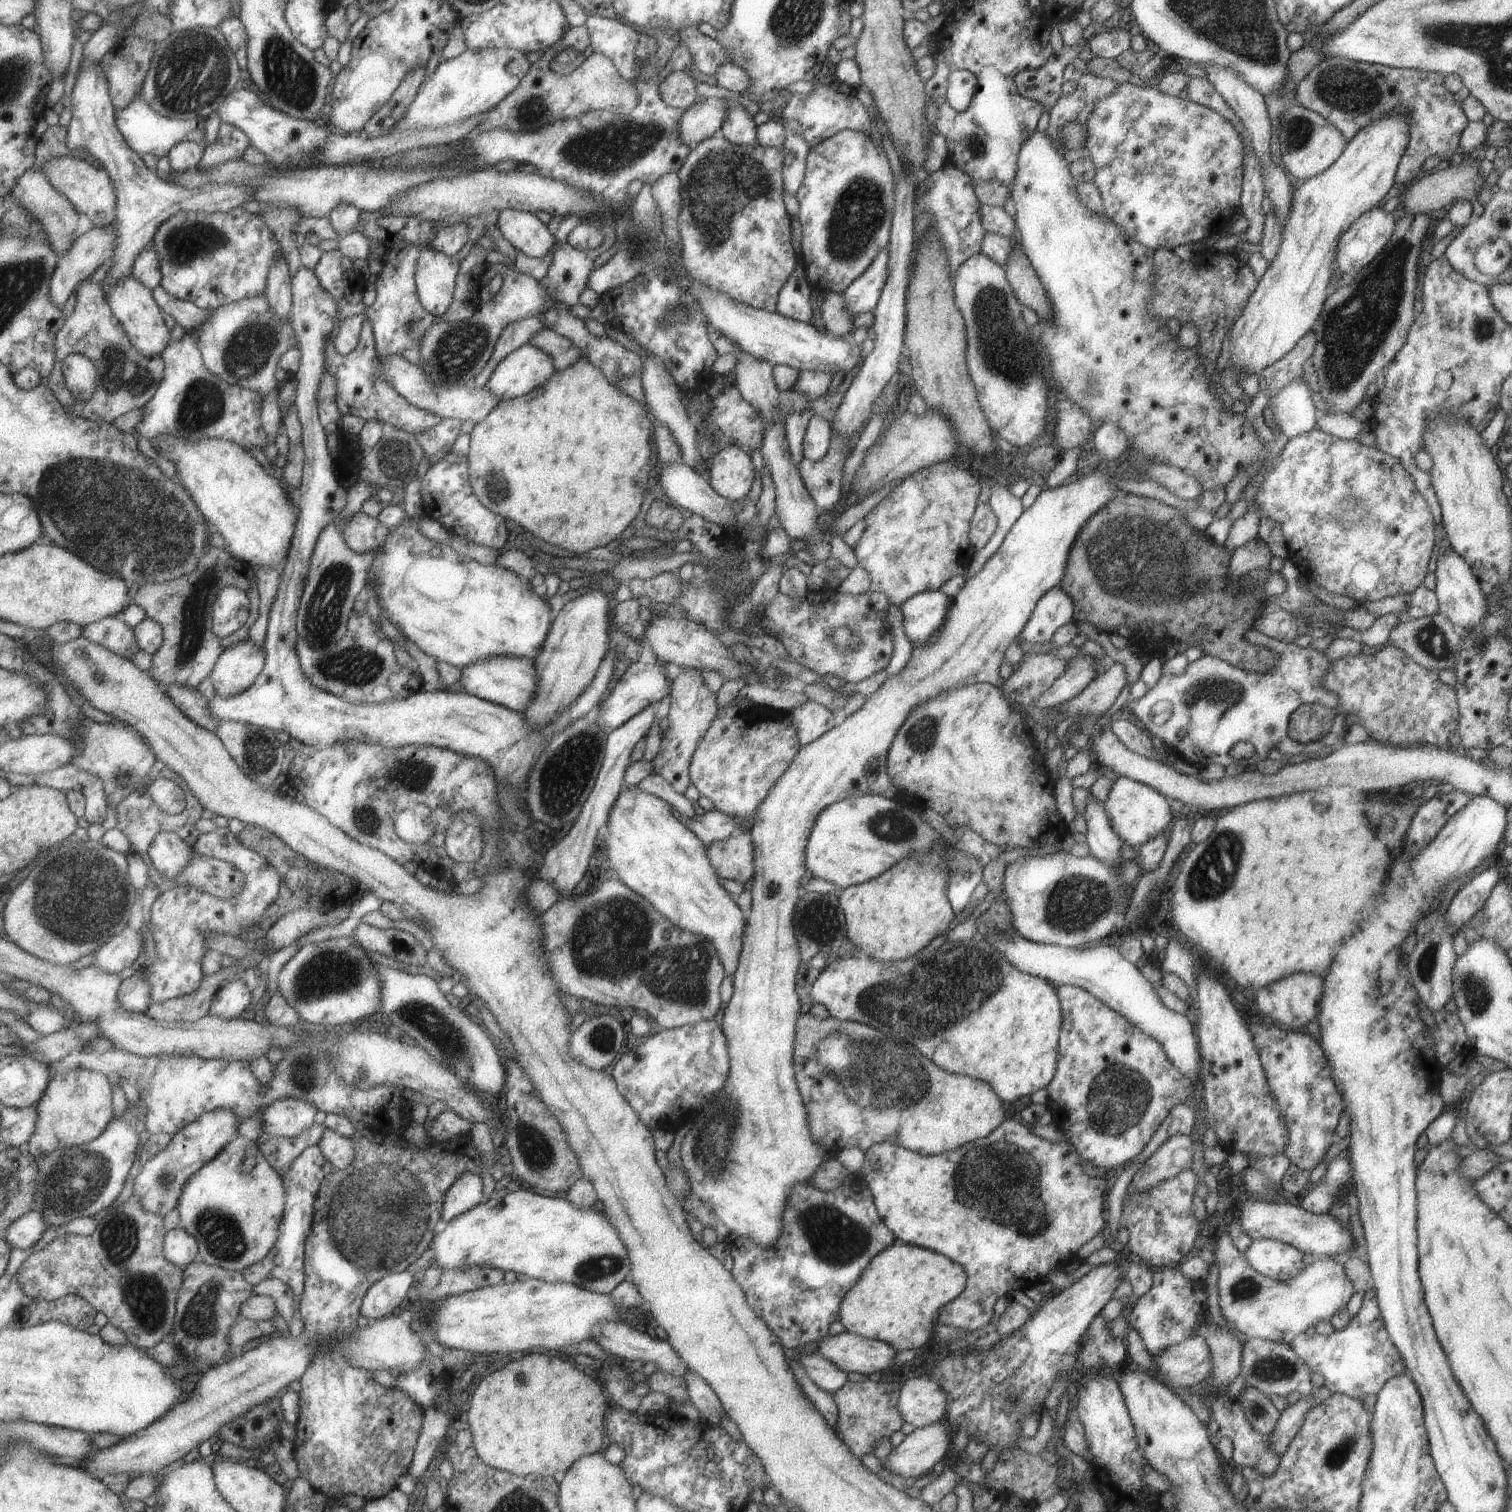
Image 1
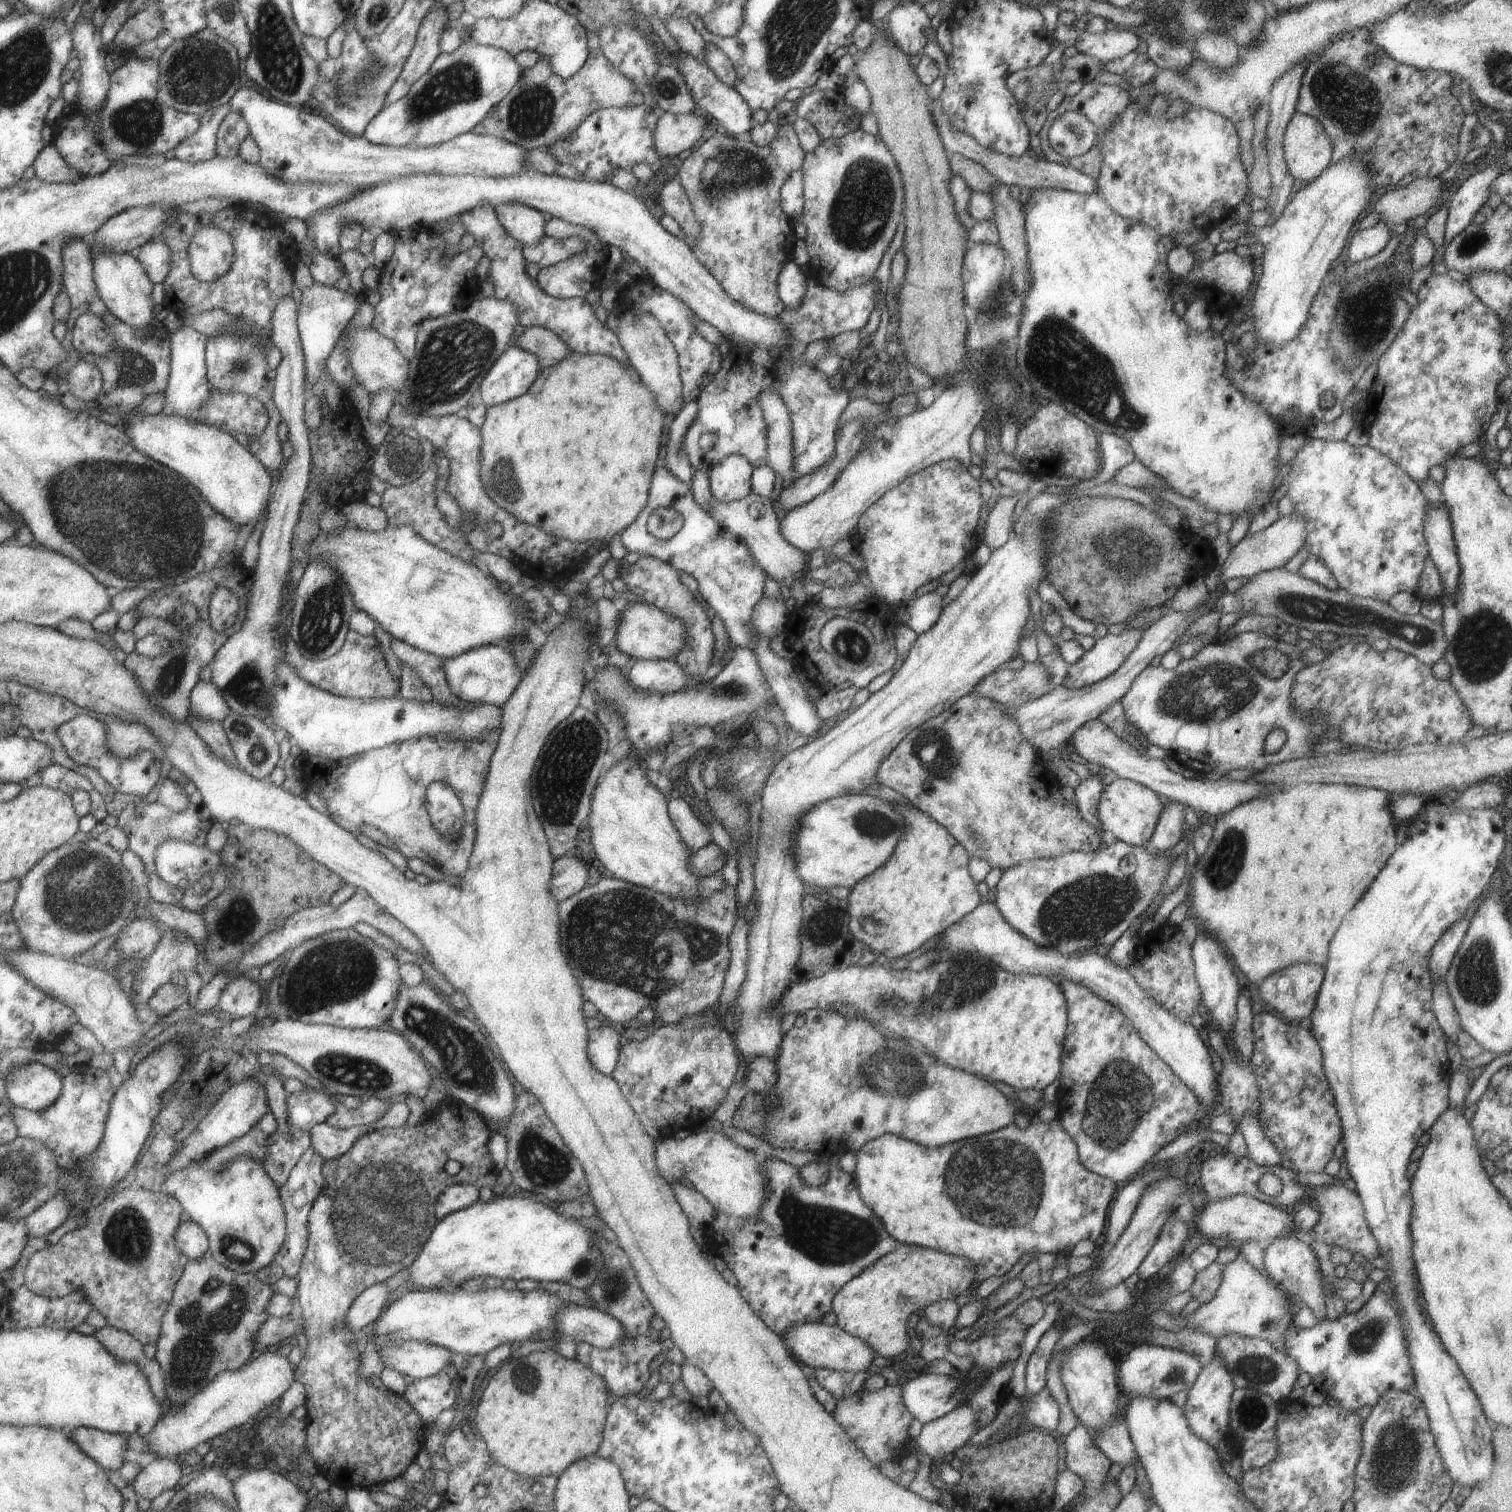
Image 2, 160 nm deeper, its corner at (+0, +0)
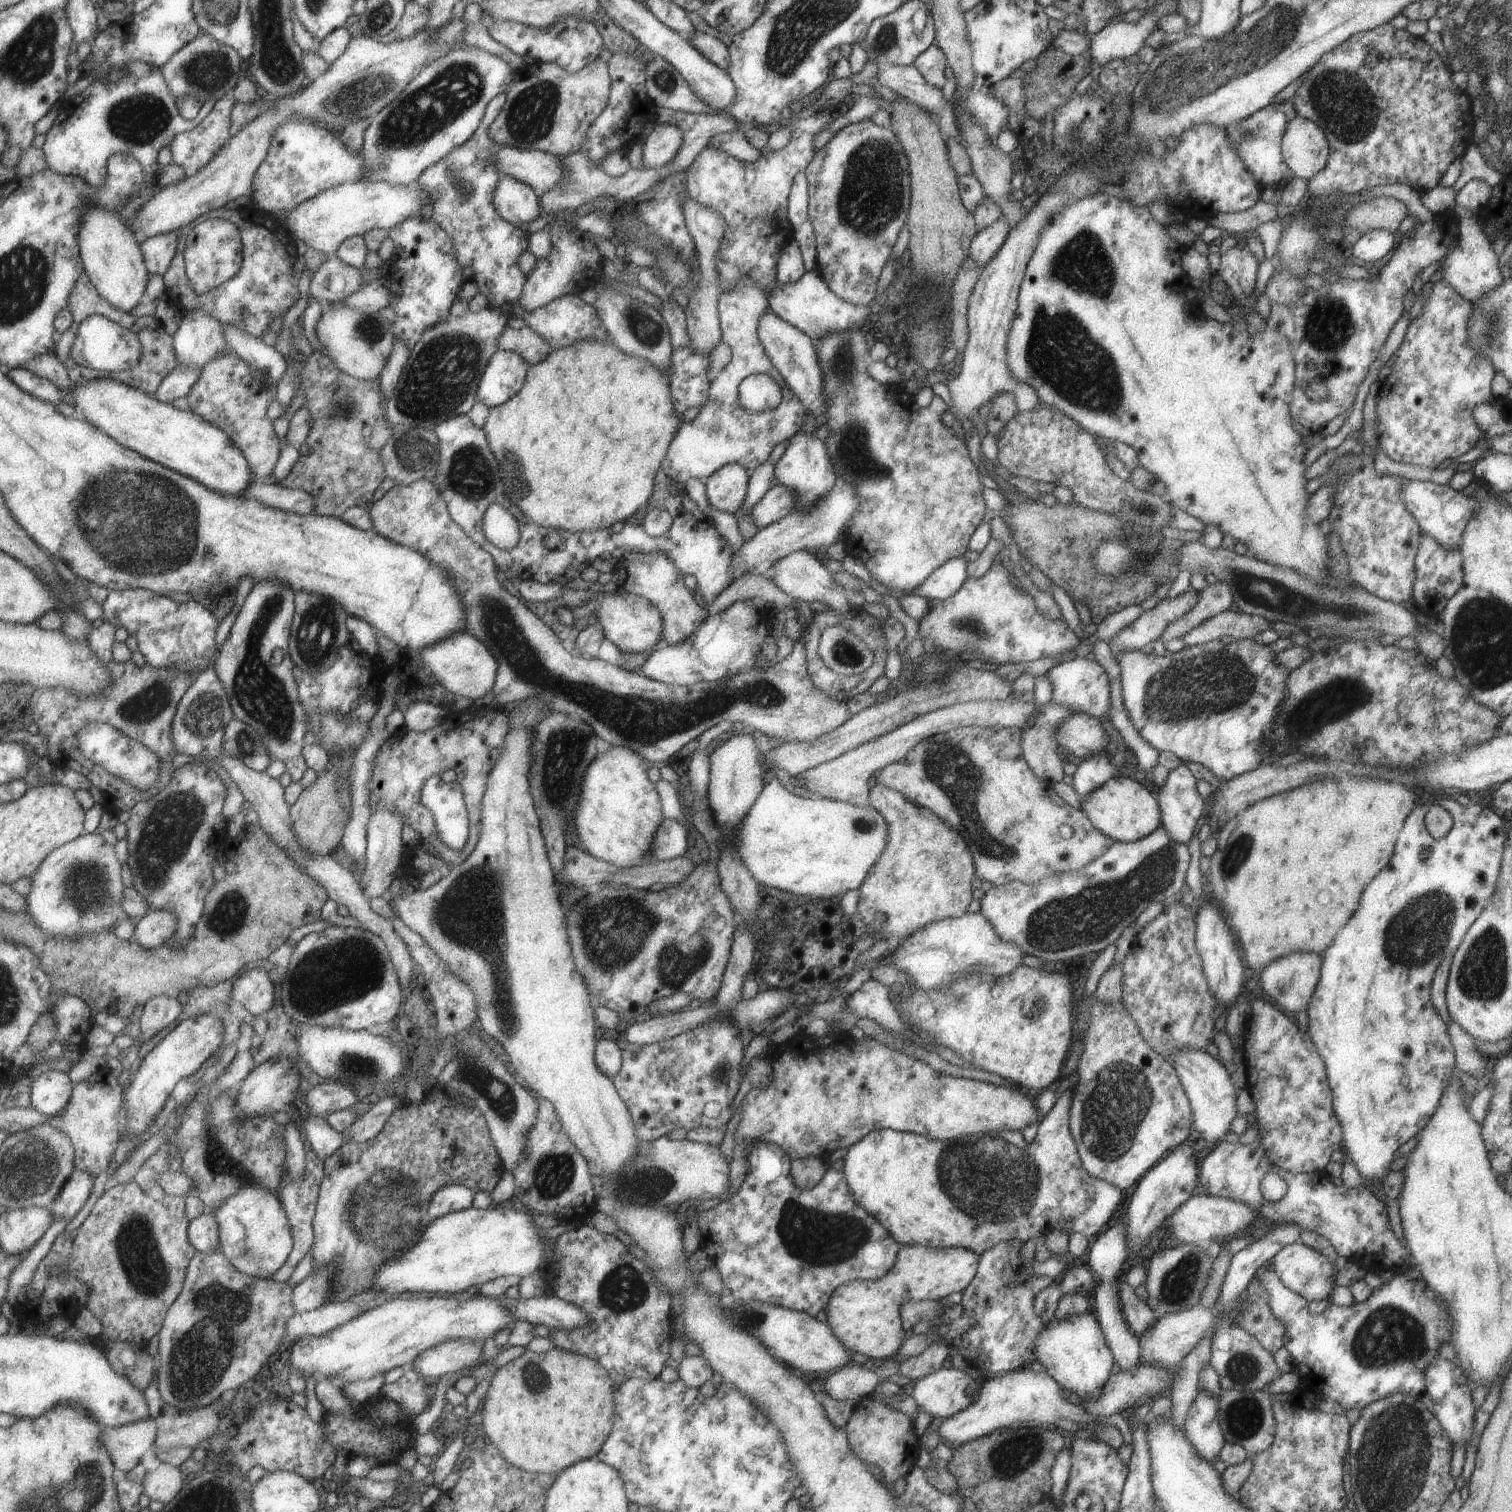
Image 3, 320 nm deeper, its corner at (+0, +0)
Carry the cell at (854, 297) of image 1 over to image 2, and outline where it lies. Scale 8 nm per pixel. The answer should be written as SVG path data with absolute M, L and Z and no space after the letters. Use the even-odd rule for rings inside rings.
M806 277L806 289L803 293L802 302L793 310L783 310L776 316L786 328L792 338L809 344L813 341L833 338L845 331L859 331L868 321L871 311L875 308L876 286L875 279L867 284L837 292L828 289L813 277Z

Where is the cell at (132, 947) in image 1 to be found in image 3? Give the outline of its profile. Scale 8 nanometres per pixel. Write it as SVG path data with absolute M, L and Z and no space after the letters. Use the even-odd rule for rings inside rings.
M150 909L137 920L135 925L135 941L143 948L159 948L174 938L178 928L178 918L173 911L167 909Z

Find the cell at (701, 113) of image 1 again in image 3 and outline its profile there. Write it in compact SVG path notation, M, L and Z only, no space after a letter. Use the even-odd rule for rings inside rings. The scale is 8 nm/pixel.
M657 123L642 144L641 164L645 169L658 169L678 151L681 132L673 125Z

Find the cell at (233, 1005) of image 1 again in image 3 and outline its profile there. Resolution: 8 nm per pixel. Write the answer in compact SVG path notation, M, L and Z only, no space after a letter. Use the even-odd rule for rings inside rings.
M262 968L242 970L233 981L230 1000L242 1004L247 1013L265 1014L276 998L273 982L267 974Z

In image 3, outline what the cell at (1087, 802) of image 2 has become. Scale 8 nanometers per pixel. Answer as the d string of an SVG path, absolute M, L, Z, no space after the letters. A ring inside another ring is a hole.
M1110 738L1109 746L1111 746L1111 752L1099 751L1095 754L1091 753L1089 756L1081 759L1076 766L1076 770L1072 774L1072 787L1080 798L1113 777L1123 775L1127 778L1132 776L1135 780L1139 779L1140 770L1137 767L1133 752L1124 744L1126 751L1122 768L1115 766L1111 762L1116 744Z

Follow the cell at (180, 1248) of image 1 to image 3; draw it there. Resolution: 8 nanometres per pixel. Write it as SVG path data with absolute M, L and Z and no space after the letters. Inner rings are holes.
M211 1212L196 1216L189 1222L186 1231L196 1252L211 1254L218 1250L218 1226Z

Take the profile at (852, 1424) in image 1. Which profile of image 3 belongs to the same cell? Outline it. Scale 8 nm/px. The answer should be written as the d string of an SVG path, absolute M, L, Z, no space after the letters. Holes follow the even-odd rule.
M864 1396L855 1405L852 1415L844 1426L850 1450L864 1463L875 1464L884 1473L884 1480L889 1486L898 1488L904 1476L916 1465L918 1457L919 1434L909 1418L873 1396Z

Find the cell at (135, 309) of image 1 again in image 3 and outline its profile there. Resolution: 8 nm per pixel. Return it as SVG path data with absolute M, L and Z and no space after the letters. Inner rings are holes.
M91 207L82 216L82 230L78 237L84 267L97 290L118 309L129 312L135 308L139 296L146 290L149 270L145 270L141 245L127 220L114 210Z

